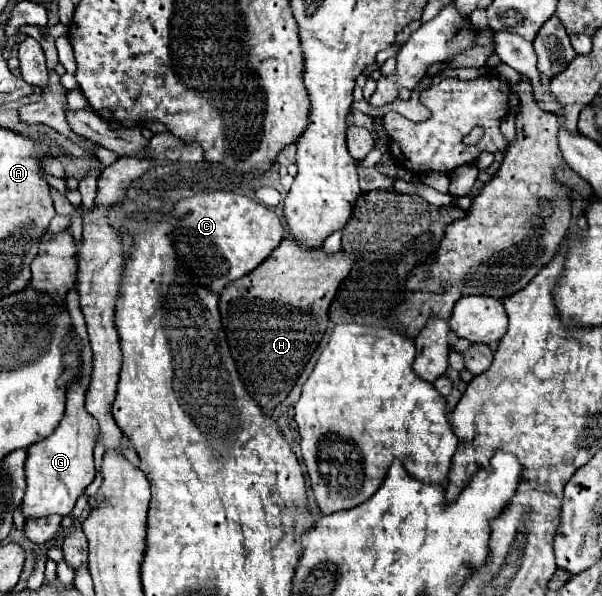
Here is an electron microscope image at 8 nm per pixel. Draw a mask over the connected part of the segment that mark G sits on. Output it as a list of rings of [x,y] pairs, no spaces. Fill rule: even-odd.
[[[79,381],[67,387],[67,411],[57,429],[45,439],[33,443],[27,449],[25,477],[27,491],[21,503],[21,511],[25,519],[31,517],[47,517],[47,515],[71,515],[77,497],[85,491],[85,487],[95,479],[93,465],[93,447],[95,447],[97,421],[85,411],[85,389]]]

